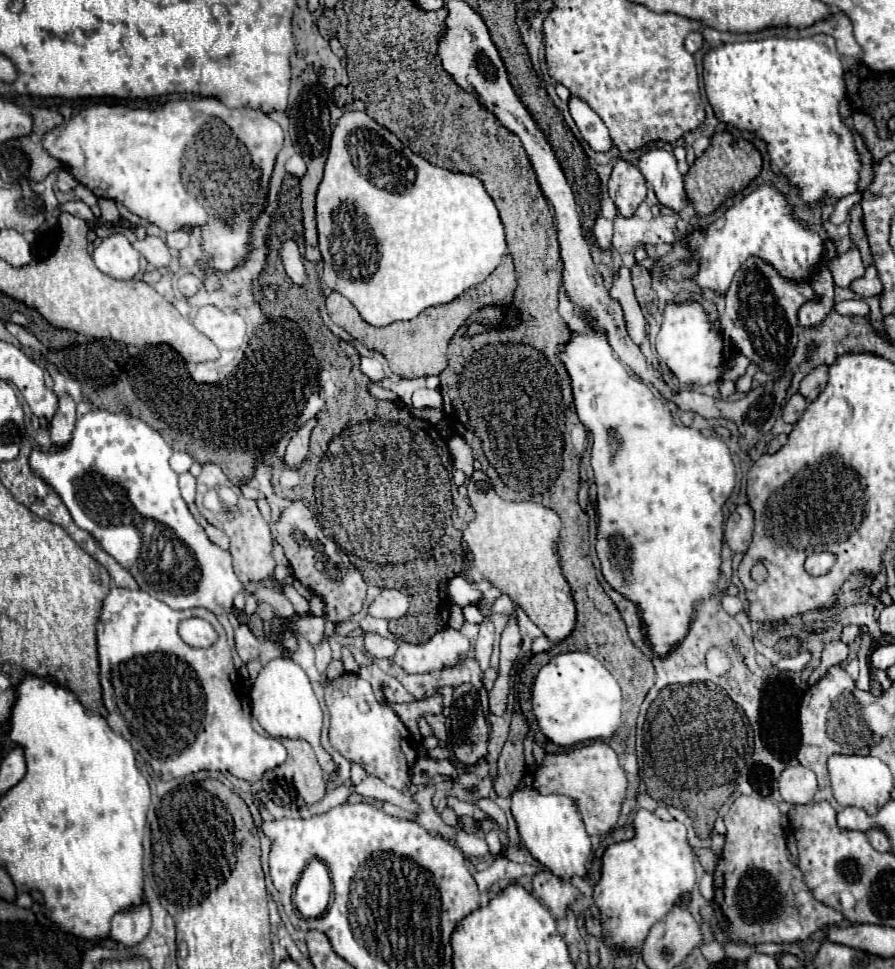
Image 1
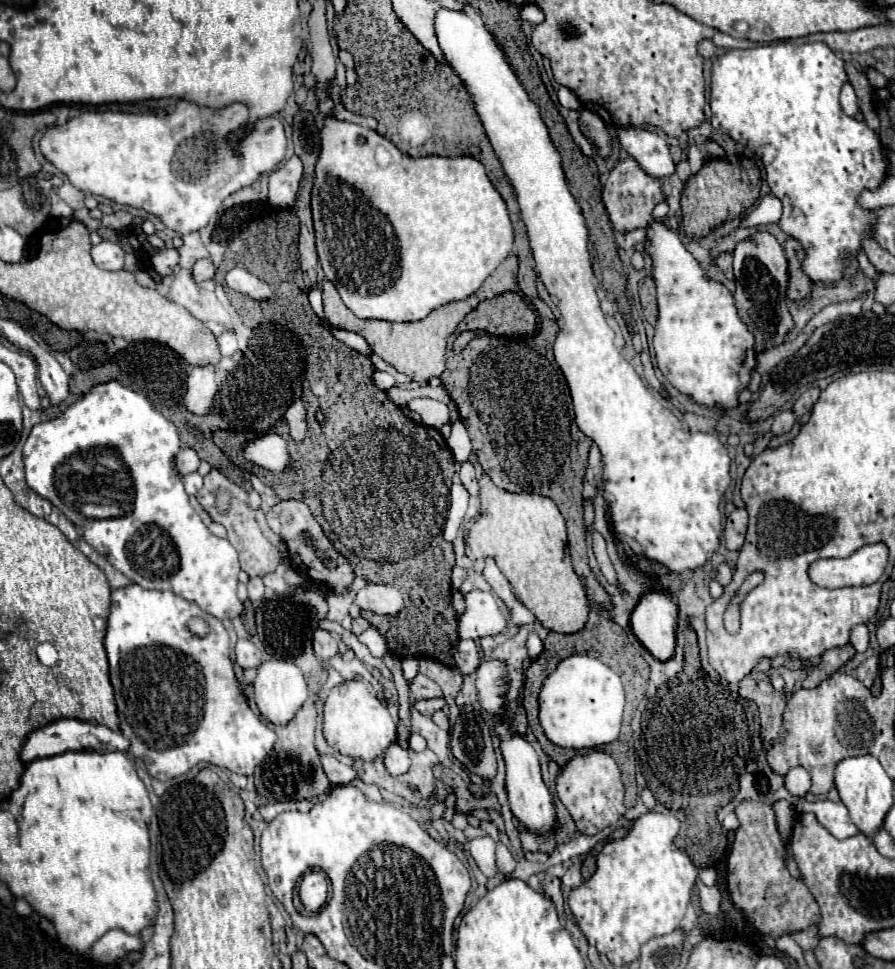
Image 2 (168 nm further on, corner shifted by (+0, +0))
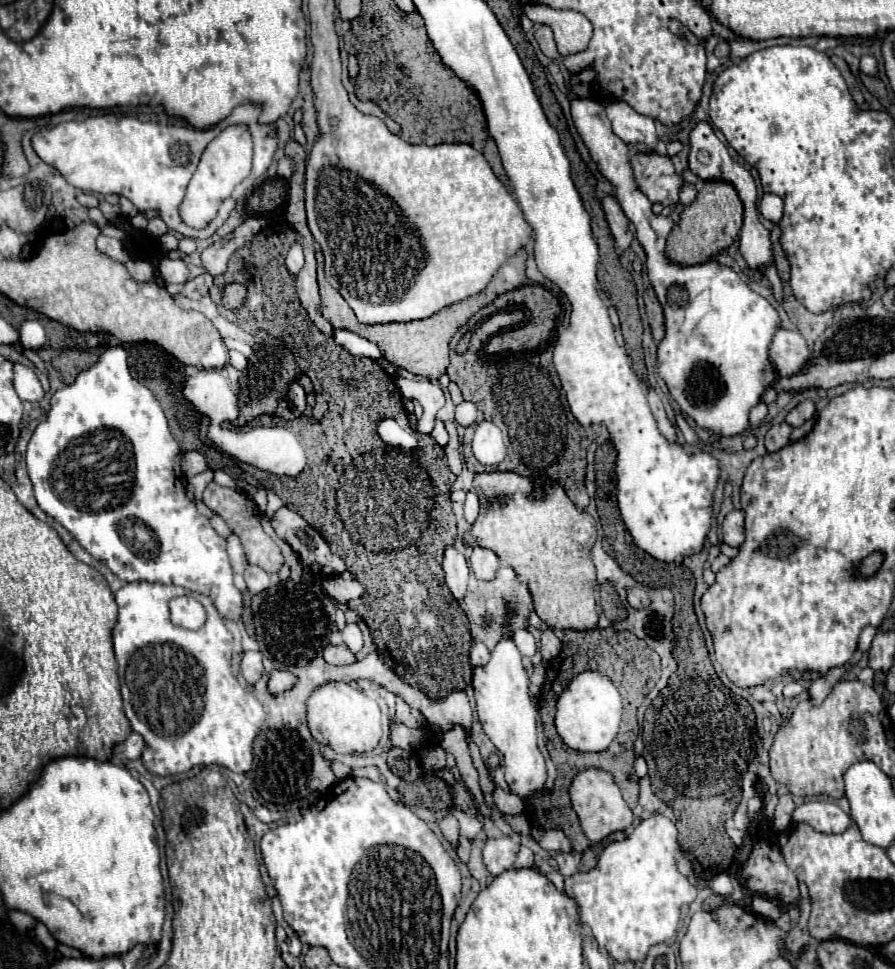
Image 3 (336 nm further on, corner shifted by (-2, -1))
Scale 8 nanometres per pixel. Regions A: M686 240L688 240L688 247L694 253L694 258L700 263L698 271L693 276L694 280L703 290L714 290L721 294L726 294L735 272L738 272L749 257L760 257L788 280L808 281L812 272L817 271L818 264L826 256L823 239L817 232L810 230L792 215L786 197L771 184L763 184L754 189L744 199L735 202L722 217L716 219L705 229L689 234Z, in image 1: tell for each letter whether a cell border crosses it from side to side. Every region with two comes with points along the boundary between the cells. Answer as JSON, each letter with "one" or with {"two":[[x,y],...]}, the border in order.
{"A":"one"}

